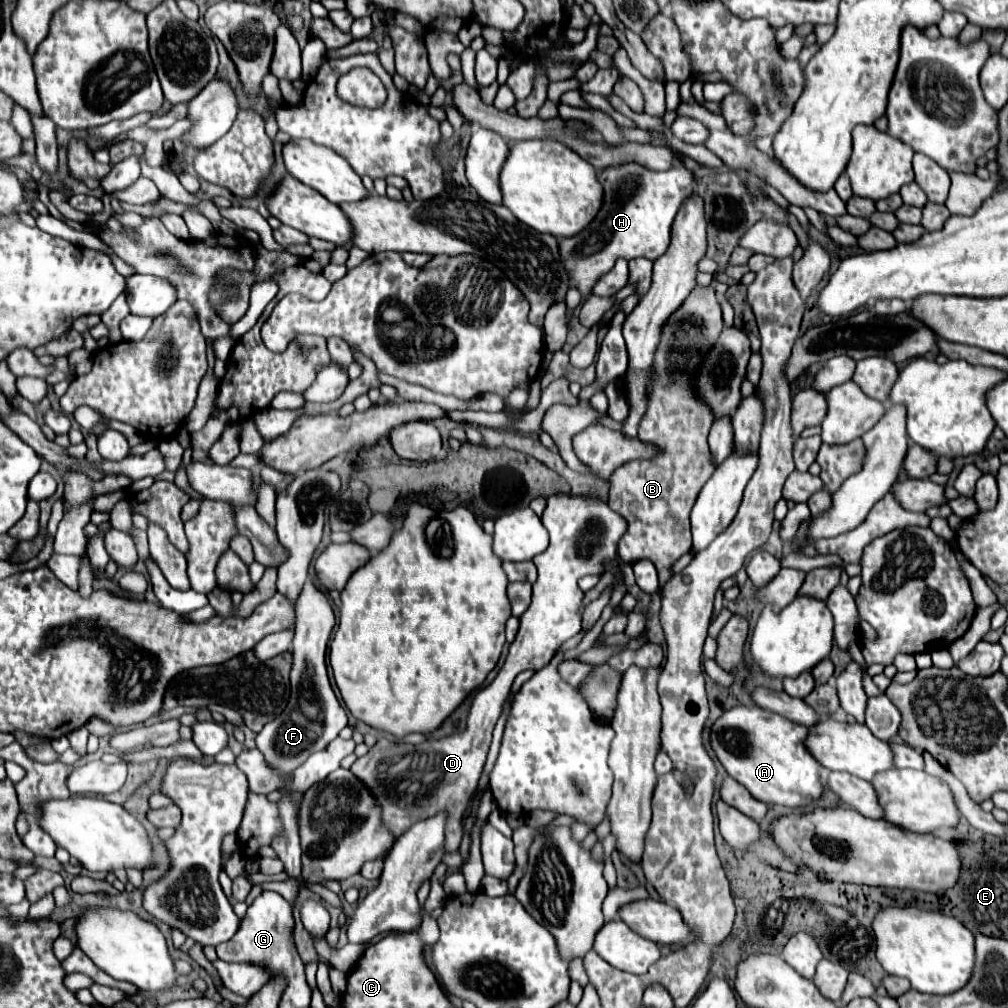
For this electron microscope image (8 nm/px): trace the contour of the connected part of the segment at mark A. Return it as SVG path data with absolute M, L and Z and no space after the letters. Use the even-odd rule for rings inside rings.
M735 706L715 720L709 732L711 748L725 772L741 782L757 800L789 808L811 806L821 796L821 766L803 746L807 728L759 706Z

